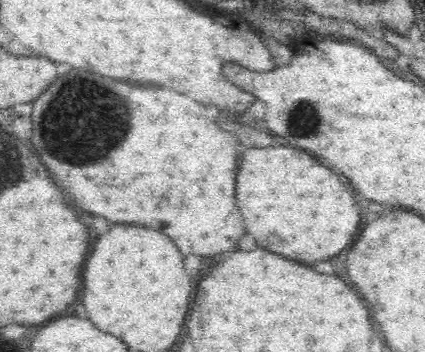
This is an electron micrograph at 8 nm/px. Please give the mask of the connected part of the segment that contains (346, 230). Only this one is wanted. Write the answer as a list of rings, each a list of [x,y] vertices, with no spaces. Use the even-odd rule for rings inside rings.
[[[288,146],[248,148],[242,154],[236,174],[236,200],[246,222],[246,232],[250,232],[262,248],[304,264],[336,256],[340,250],[352,244],[356,222],[360,224],[360,214],[354,210],[352,192],[342,184],[342,180],[304,150]]]

